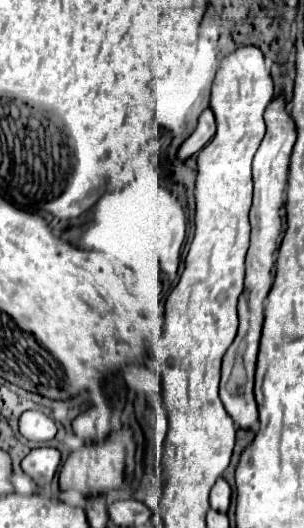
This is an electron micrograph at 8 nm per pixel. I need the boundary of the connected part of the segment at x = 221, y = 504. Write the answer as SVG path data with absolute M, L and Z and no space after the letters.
M211 488L211 496L209 496L209 504L211 508L219 510L219 512L227 512L229 508L229 494L231 494L231 488L229 490L219 490L219 488Z

